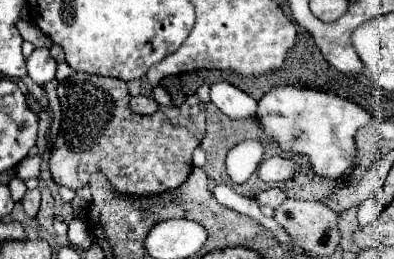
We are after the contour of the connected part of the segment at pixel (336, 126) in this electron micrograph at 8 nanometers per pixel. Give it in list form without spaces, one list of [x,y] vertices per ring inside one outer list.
[[[282,85],[270,89],[258,103],[262,129],[270,141],[276,141],[284,155],[300,155],[308,161],[308,167],[322,177],[344,177],[354,167],[354,133],[370,123],[368,111],[360,105],[320,89]]]

